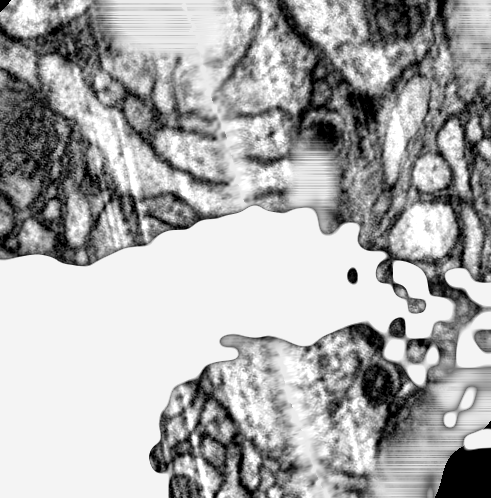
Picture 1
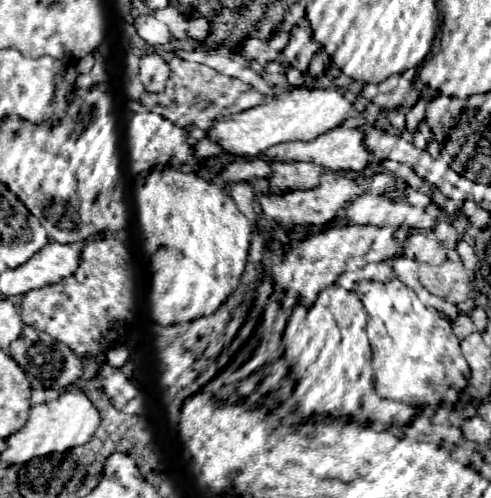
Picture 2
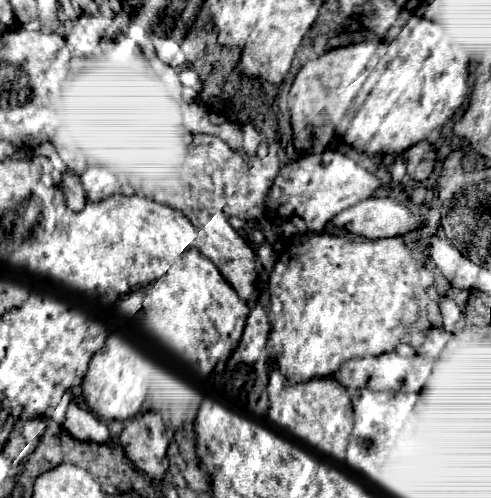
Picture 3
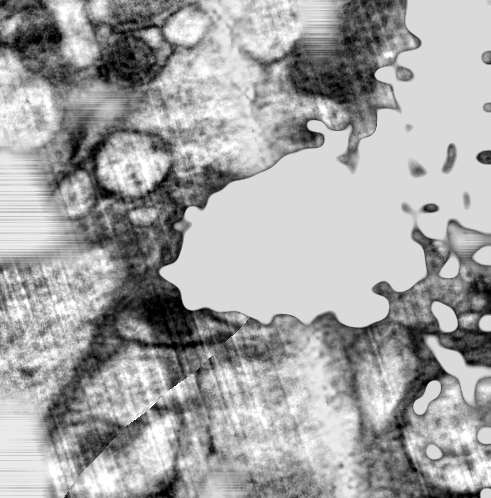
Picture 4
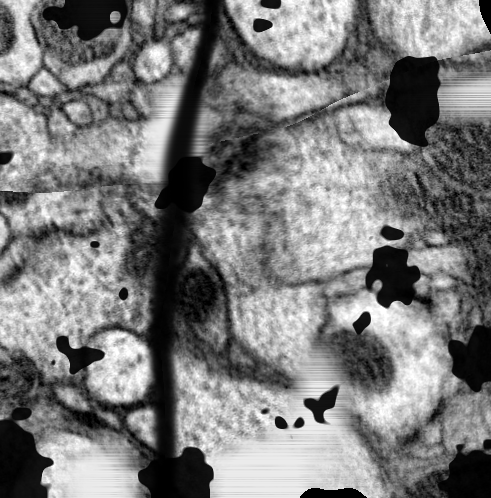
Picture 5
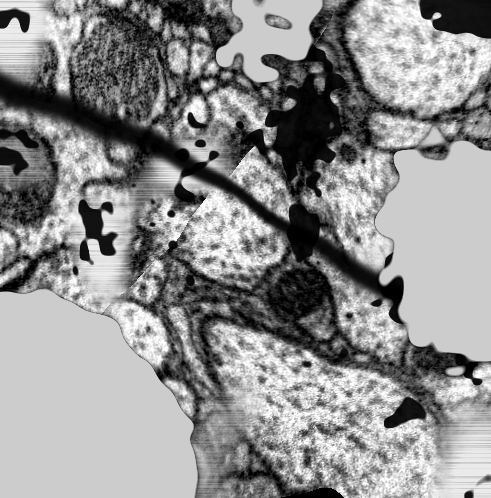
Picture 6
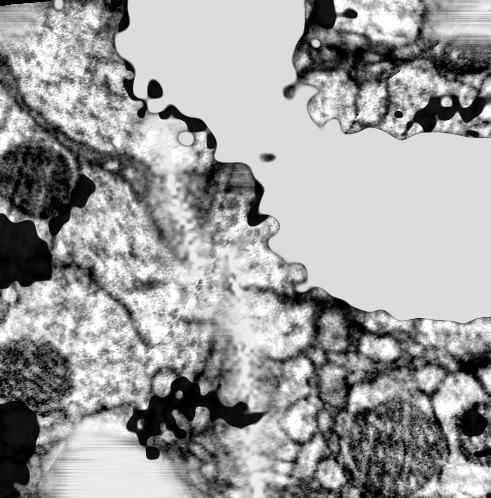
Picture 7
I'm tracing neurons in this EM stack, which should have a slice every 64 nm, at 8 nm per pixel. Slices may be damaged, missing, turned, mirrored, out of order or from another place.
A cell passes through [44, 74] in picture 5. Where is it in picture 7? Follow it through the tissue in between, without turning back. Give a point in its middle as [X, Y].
[427, 377]

